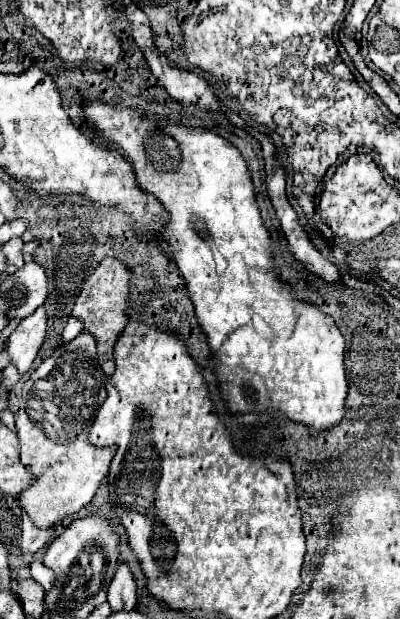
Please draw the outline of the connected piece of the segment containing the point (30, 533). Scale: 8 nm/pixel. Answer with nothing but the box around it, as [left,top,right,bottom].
[22,515,54,555]

